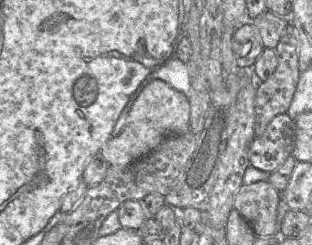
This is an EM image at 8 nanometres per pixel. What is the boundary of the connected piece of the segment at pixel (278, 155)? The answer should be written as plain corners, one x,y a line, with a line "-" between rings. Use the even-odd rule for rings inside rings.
288,113
276,115
264,133
255,137
249,150
249,163
254,168
273,172
291,156
294,147
294,121

